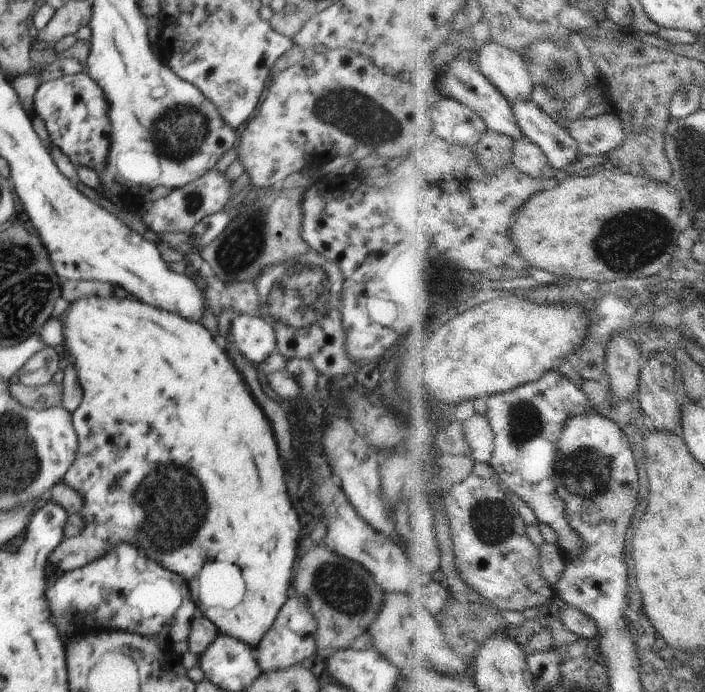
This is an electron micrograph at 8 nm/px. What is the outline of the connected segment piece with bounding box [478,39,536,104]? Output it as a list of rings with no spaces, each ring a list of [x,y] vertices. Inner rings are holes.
[[[492,39],[478,48],[478,53],[479,65],[484,74],[507,94],[512,104],[533,98],[536,92],[533,76],[521,52]]]

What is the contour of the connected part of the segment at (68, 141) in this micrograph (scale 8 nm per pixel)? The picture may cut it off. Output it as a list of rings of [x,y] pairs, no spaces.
[[[86,71],[41,84],[33,98],[34,115],[44,121],[52,146],[59,148],[77,170],[86,167],[97,175],[106,171],[111,145],[109,108],[103,88]]]

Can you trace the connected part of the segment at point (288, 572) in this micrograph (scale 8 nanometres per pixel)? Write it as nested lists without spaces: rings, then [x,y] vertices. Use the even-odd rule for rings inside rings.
[[[132,298],[77,299],[76,302],[69,304],[61,317],[64,326],[66,326],[64,340],[66,348],[69,350],[67,354],[73,358],[77,377],[83,390],[82,402],[71,414],[78,437],[76,458],[62,480],[76,489],[83,498],[81,515],[84,519],[84,528],[80,534],[60,541],[50,556],[52,566],[58,568],[60,572],[74,570],[74,568],[86,566],[88,562],[91,563],[103,557],[119,543],[128,543],[139,547],[152,560],[158,561],[166,570],[180,575],[188,582],[192,600],[198,610],[217,626],[219,632],[240,639],[255,648],[256,645],[259,645],[260,639],[268,632],[268,628],[272,626],[282,604],[286,602],[286,592],[288,592],[288,586],[292,580],[292,566],[296,562],[298,532],[300,532],[300,522],[298,522],[294,506],[290,504],[290,496],[286,490],[284,466],[280,462],[276,440],[274,440],[274,434],[270,432],[270,424],[268,424],[266,416],[262,414],[260,406],[252,400],[250,392],[246,392],[246,386],[244,386],[236,366],[228,358],[228,354],[214,342],[214,338],[202,324],[184,320],[178,314],[156,310],[154,306],[148,306],[148,304],[144,304],[140,300],[132,300]],[[176,464],[188,466],[200,480],[184,478],[184,474],[180,474],[180,470],[184,470],[184,466],[176,466]],[[204,496],[208,502],[206,518],[204,518]]]

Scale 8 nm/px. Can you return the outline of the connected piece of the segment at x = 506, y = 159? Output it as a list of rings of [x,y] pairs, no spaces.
[[[489,128],[475,148],[477,160],[488,174],[496,174],[497,170],[513,162],[516,141],[504,133]]]

